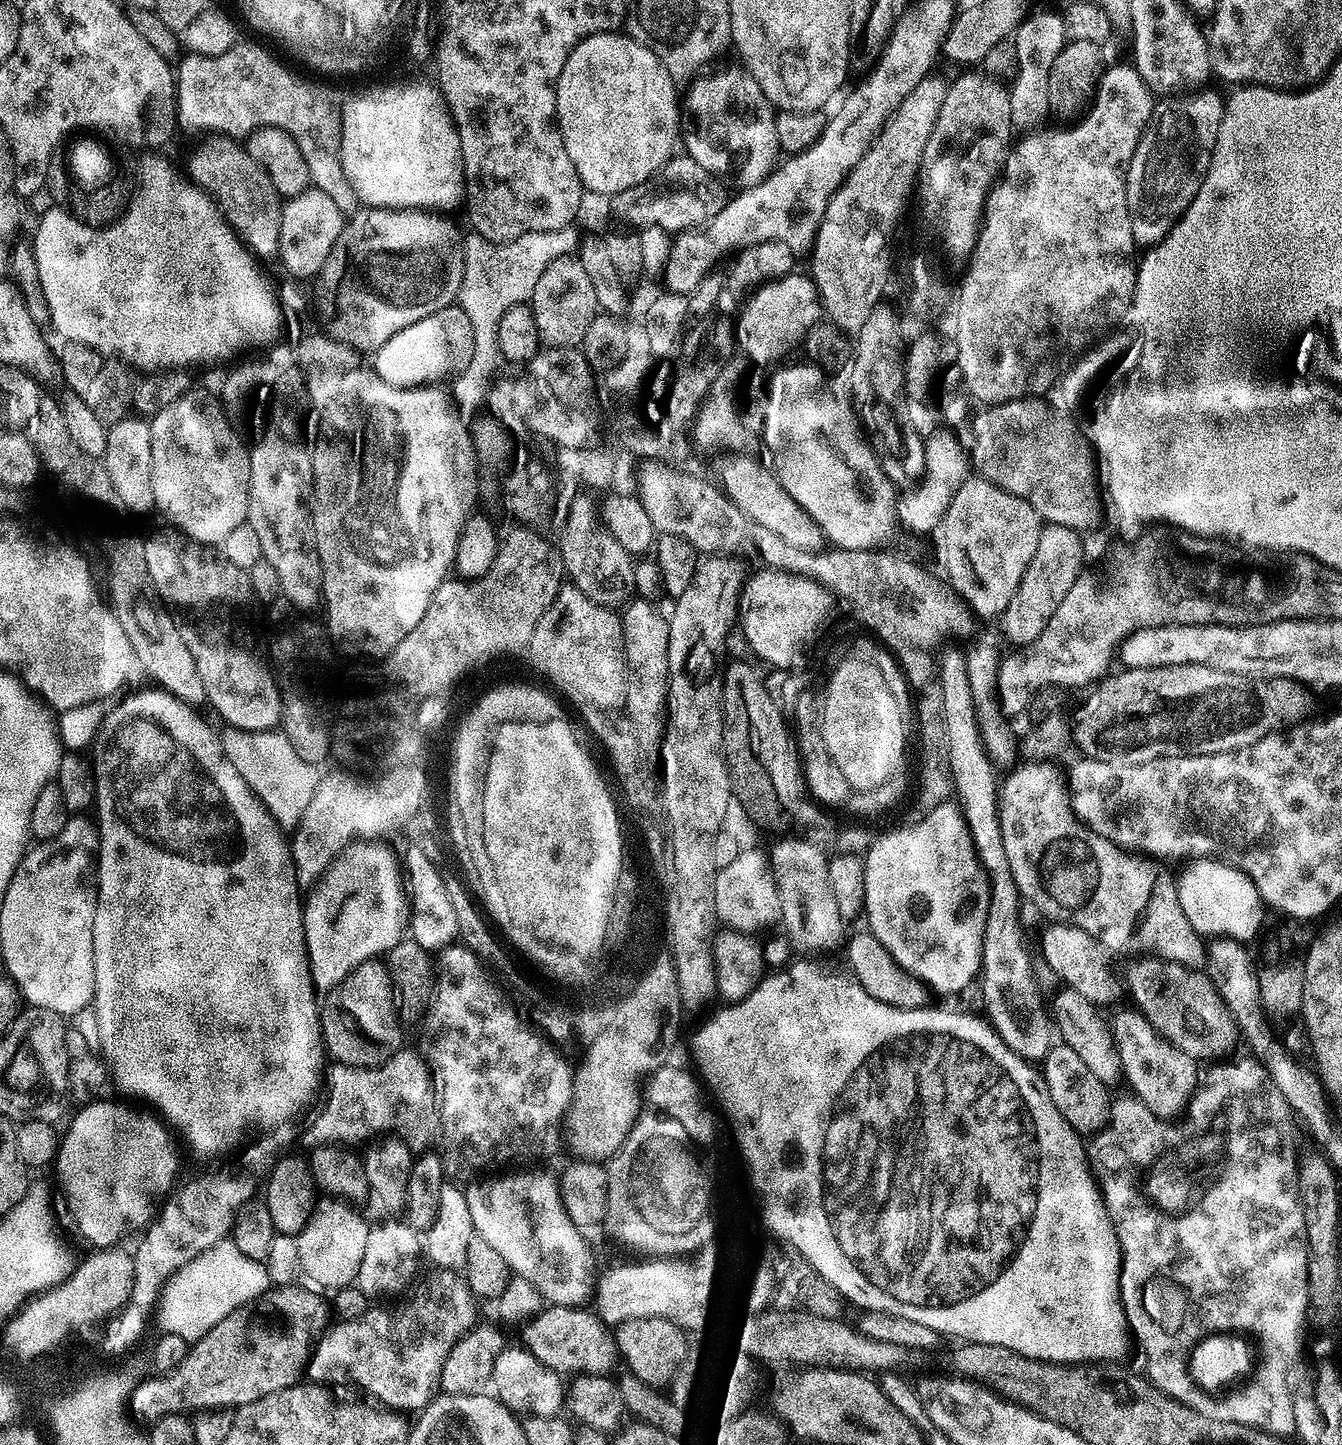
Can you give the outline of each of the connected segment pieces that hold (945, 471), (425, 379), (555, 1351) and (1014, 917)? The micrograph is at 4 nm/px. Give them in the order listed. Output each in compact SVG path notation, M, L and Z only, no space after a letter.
M941 428L932 436L925 439L924 480L912 492L904 493L897 499L896 513L899 523L914 531L914 534L930 534L937 529L938 523L949 508L954 493L967 479L970 464L959 440L951 429Z
M461 307L443 308L430 314L430 318L422 318L422 322L414 322L414 326L406 326L406 330L398 330L374 354L374 371L379 383L389 389L436 386L444 382L440 380L455 377L473 363L475 338L474 326Z
M551 1305L532 1317L523 1325L523 1347L528 1355L542 1362L542 1366L561 1374L602 1376L611 1373L612 1356L614 1360L613 1333L591 1311L584 1311L583 1307Z
M952 646L945 647L943 649L946 653L946 660L938 660L938 675L940 678L940 685L942 686L942 706L944 707L944 733L948 739L948 761L950 762L950 770L952 771L952 787L954 789L955 799L960 799L958 803L959 811L964 814L964 821L966 826L970 830L972 835L972 841L976 847L976 856L980 860L980 865L984 868L984 873L988 875L988 885L990 886L990 910L986 914L986 930L984 931L984 950L982 952L982 962L980 963L980 971L982 975L978 980L978 988L984 991L984 1008L987 1019L990 1021L993 1028L996 1029L996 1033L1004 1039L1006 1046L1010 1046L1010 1050L1014 1050L1024 1060L1029 1062L1044 1062L1050 1053L1056 1049L1058 1043L1058 1029L1056 1027L1056 1021L1050 1011L1049 1001L1044 1000L1044 992L1040 989L1040 984L1036 981L1036 972L1032 969L1032 952L1028 949L1028 940L1024 937L1024 924L1020 921L1020 904L1022 905L1022 897L1018 890L1018 882L1014 882L1014 874L1010 870L1010 862L1006 859L1006 846L1002 846L1002 826L1000 825L1000 805L998 803L998 776L996 780L996 769L997 765L994 763L993 757L990 755L988 749L985 747L984 738L982 735L982 725L980 720L977 719L977 710L975 706L974 696L971 694L972 681L974 678L966 678L966 674L970 671L970 665L968 660L959 652L958 649Z

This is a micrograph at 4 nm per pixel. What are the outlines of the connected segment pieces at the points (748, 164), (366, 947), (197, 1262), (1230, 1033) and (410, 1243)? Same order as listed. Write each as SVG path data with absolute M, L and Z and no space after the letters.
M746 67L711 72L697 75L687 85L688 93L683 93L682 148L698 166L721 178L733 176L740 183L739 187L746 189L765 180L777 167L776 156L779 157L781 151L778 133L774 131L776 112Z
M364 842L344 849L338 862L320 878L314 887L314 900L304 910L304 945L308 951L308 970L317 993L335 993L360 964L383 957L408 932L408 898L402 870L384 842Z
M231 1238L226 1239L194 1258L194 1262L168 1281L162 1297L163 1331L176 1332L178 1338L186 1338L189 1342L201 1340L226 1317L241 1311L245 1307L243 1304L259 1301L269 1288L268 1267L259 1260L246 1258Z
M1141 955L1129 959L1127 964L1128 969L1122 972L1125 989L1129 990L1133 1005L1162 1038L1198 1062L1216 1062L1231 1053L1228 1051L1238 1044L1236 1022L1207 971L1186 969L1158 956Z
M404 1222L376 1223L380 1224L373 1223L368 1229L366 1255L362 1257L362 1266L358 1266L355 1283L355 1287L372 1302L379 1301L376 1300L379 1296L399 1297L407 1293L417 1279L416 1271L420 1268L420 1260L422 1264L422 1240L416 1229L409 1228Z

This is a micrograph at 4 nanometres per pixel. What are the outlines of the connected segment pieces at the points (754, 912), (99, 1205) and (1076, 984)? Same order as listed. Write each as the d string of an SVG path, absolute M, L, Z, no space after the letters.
M741 851L740 856L730 862L730 866L719 869L716 874L716 919L725 929L734 932L759 933L759 928L768 928L780 920L780 899L776 889L776 880L772 877L769 859L758 852Z
M116 1098L88 1102L81 1108L84 1109L72 1121L67 1121L68 1129L63 1129L60 1137L60 1149L54 1161L56 1180L77 1230L100 1250L108 1250L119 1245L116 1243L123 1236L147 1229L156 1219L162 1201L177 1187L180 1152L172 1137L173 1129L155 1111L143 1112L140 1108L119 1104Z
M1055 922L1047 926L1049 928L1040 936L1040 952L1044 955L1049 970L1058 979L1064 980L1060 982L1076 990L1094 1005L1105 1006L1104 1004L1114 1001L1119 992L1122 992L1122 986L1118 972L1112 969L1113 957L1108 949L1102 946L1102 942L1098 942L1078 926Z

